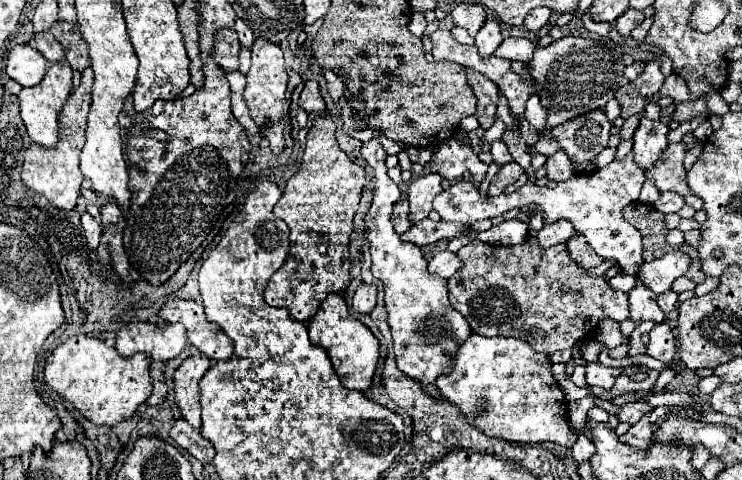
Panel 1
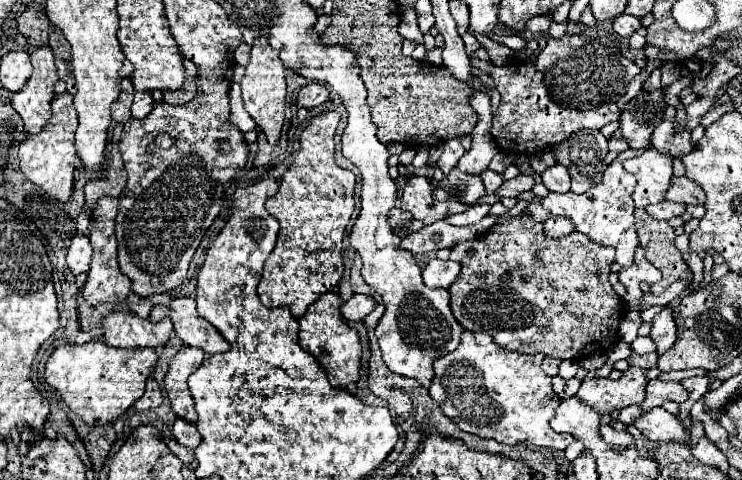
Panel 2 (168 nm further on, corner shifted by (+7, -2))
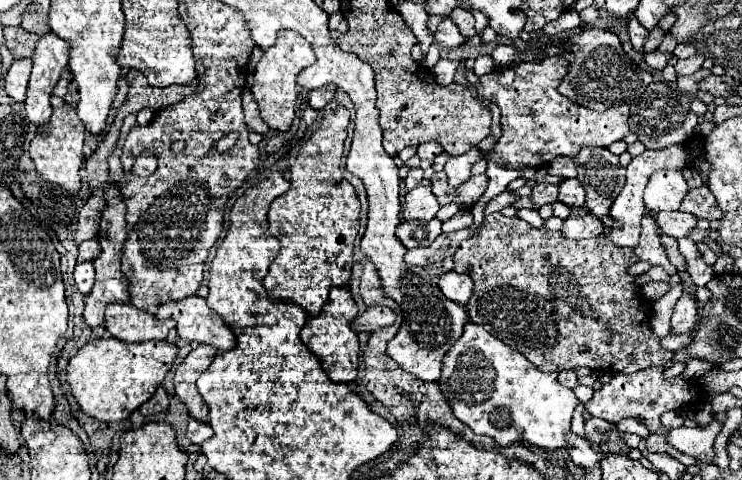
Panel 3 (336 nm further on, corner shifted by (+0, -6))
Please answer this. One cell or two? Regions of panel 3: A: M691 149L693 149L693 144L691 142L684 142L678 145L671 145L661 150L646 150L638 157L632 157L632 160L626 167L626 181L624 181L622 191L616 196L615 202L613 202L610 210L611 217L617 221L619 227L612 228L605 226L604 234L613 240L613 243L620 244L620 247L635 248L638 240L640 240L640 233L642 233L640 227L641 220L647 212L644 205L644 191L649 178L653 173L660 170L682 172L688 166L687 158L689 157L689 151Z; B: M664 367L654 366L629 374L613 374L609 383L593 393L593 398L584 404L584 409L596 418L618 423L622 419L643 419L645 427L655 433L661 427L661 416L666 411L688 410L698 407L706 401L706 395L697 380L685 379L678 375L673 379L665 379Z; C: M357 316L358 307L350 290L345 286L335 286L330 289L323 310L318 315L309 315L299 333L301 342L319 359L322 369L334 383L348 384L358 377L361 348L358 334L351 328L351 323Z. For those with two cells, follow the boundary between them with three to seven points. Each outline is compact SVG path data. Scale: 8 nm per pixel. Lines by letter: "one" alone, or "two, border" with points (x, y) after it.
A: one
B: one
C: one

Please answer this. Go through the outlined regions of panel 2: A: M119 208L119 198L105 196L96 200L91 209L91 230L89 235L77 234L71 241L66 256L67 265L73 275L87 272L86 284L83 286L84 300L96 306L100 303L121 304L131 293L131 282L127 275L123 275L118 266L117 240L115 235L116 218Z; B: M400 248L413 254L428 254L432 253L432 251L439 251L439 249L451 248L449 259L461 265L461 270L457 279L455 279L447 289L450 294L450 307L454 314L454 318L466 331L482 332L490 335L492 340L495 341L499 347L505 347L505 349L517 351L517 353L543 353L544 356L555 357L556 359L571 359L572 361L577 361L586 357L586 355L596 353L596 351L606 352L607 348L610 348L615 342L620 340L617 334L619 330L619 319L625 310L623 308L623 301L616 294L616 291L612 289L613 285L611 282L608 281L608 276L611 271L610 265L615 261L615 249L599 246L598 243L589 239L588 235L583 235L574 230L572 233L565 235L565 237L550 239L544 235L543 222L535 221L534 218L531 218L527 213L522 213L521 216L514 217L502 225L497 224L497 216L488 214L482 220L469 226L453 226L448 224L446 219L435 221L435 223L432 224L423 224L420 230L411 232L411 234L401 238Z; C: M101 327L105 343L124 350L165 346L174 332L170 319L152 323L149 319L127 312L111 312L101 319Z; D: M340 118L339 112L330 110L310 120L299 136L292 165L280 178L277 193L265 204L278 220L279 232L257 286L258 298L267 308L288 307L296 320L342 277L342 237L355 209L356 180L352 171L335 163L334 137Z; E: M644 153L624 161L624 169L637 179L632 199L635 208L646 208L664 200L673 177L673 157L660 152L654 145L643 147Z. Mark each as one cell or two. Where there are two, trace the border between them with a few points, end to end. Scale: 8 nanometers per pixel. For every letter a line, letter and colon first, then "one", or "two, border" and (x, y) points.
A: two, border (89, 235), (92, 253), (87, 271)
B: two, border (496, 224), (487, 233), (479, 237), (457, 242), (451, 248)
C: one
D: one
E: one

